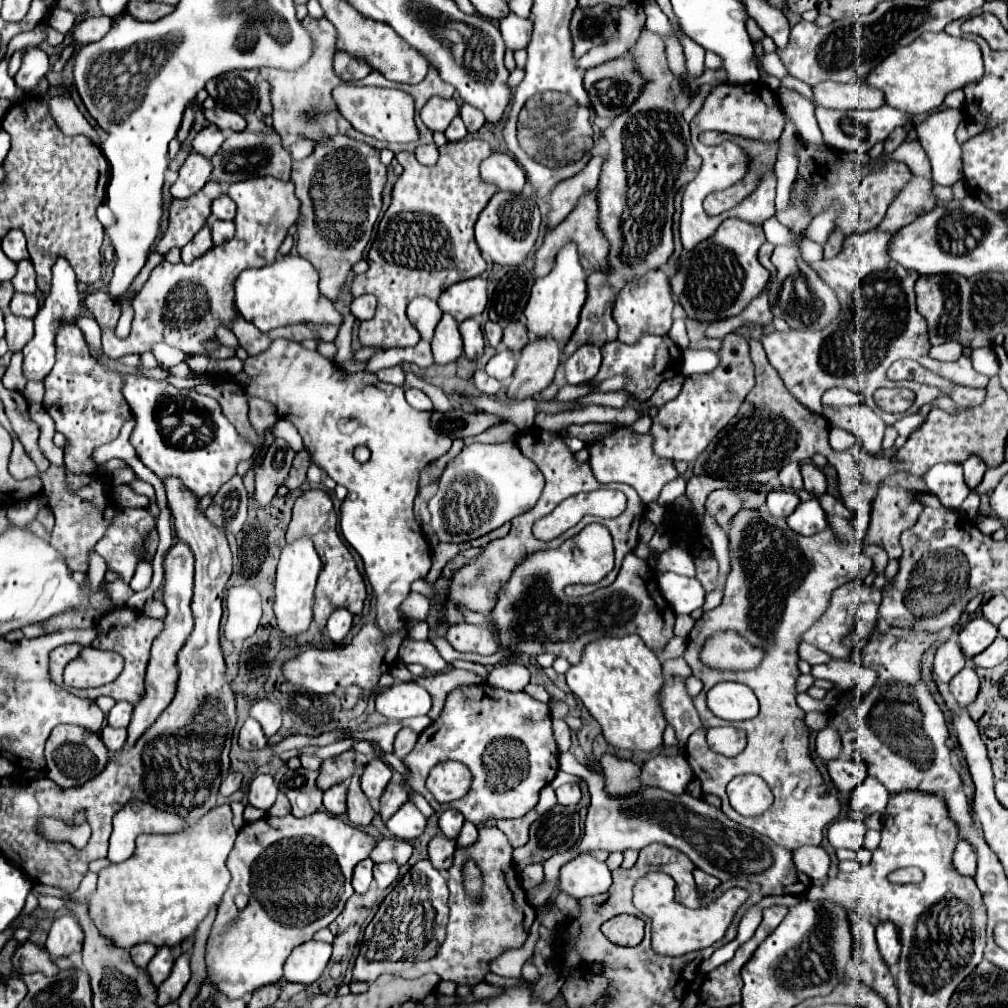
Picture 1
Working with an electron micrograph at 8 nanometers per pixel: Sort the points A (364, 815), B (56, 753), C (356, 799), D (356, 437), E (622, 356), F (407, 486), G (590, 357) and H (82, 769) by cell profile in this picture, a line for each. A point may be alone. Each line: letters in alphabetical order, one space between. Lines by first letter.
A C
B H
D F
E
G

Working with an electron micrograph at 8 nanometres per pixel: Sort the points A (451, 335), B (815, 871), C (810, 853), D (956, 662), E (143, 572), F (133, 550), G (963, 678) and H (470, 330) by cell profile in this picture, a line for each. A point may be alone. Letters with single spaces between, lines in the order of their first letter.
A
B C
D
E
F
G
H

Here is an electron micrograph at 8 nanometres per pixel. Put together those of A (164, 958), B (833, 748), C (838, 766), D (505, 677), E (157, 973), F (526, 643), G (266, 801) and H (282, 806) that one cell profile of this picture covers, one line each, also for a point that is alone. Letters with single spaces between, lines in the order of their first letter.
A E
B
C
D
F
G
H

